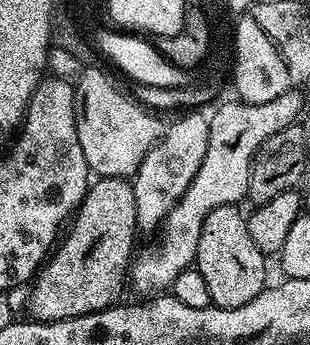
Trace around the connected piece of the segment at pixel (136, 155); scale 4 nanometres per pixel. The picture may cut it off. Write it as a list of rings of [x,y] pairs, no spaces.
[[[83,66],[76,76],[74,97],[78,101],[78,136],[84,161],[98,177],[133,177],[140,161],[162,139],[164,123],[153,110],[126,96],[98,67]]]

